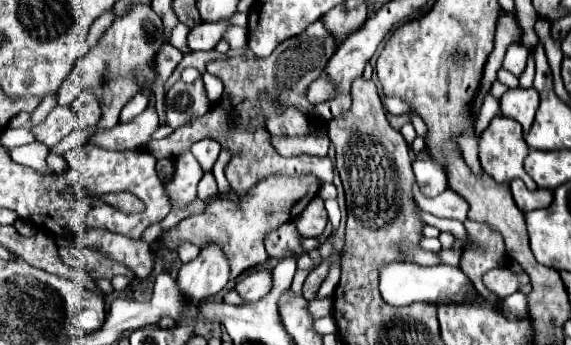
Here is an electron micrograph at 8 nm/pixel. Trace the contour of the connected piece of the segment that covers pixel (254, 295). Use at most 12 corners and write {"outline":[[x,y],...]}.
{"outline":[[262,269],[238,281],[244,303],[260,301],[272,289],[272,271]]}

